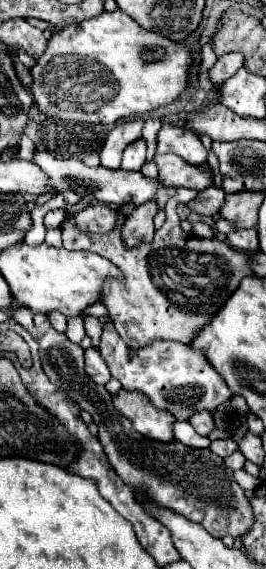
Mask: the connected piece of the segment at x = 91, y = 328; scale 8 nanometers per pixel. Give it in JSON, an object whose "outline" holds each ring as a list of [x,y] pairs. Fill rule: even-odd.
{"outline":[[[90,316],[90,318],[84,318],[84,324],[86,324],[86,334],[92,338],[92,346],[94,348],[98,348],[100,346],[100,336],[102,336],[102,322],[98,320],[98,318],[94,318],[94,316]]]}

